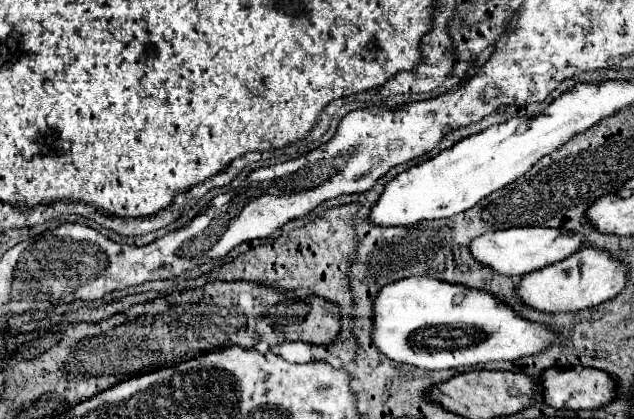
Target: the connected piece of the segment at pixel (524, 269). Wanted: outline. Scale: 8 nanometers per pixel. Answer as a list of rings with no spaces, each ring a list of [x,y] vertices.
[[[526,226],[526,228],[508,228],[508,230],[496,230],[486,232],[470,242],[470,254],[476,262],[490,268],[496,274],[502,276],[522,276],[532,270],[540,270],[544,266],[550,266],[574,252],[578,252],[582,246],[582,238],[578,234],[566,232],[566,230],[554,230],[554,228],[540,228],[540,226]]]

